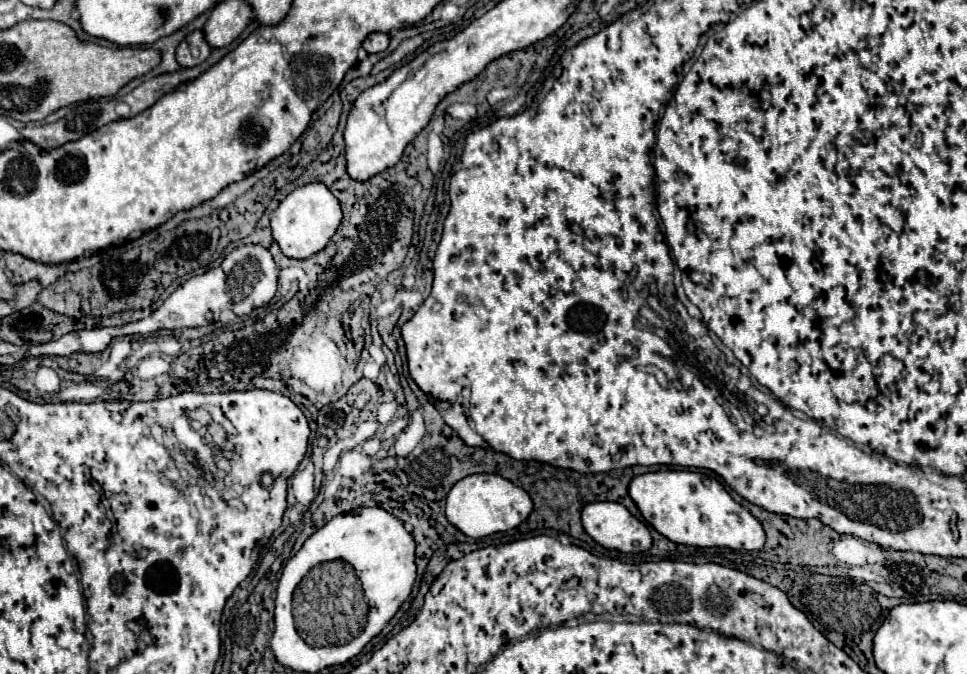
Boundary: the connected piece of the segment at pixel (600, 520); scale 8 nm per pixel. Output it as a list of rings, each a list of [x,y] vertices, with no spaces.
[[[592,502],[582,512],[584,530],[604,548],[620,552],[648,552],[650,530],[618,502]]]

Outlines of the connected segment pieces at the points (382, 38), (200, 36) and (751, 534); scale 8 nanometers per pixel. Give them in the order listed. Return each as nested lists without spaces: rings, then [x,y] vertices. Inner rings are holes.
[[[374,32],[374,34],[370,34],[370,36],[362,42],[362,48],[364,48],[368,54],[386,50],[386,48],[388,48],[388,34],[384,34],[384,32]]]
[[[194,30],[190,32],[176,48],[176,60],[180,66],[184,68],[190,68],[190,66],[196,66],[200,62],[204,62],[208,56],[210,56],[212,48],[210,44],[206,42],[204,38],[204,32],[200,30]]]
[[[662,470],[634,476],[628,486],[630,498],[636,502],[644,520],[662,536],[676,544],[700,548],[732,548],[732,550],[760,550],[764,546],[762,524],[748,508],[738,504],[728,490],[704,472],[690,470]]]

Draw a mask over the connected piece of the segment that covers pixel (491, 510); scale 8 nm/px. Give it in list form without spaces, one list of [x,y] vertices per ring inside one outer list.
[[[472,474],[456,482],[446,497],[446,518],[460,532],[472,538],[484,538],[494,532],[506,532],[522,524],[532,512],[532,500],[526,490],[498,474]]]

